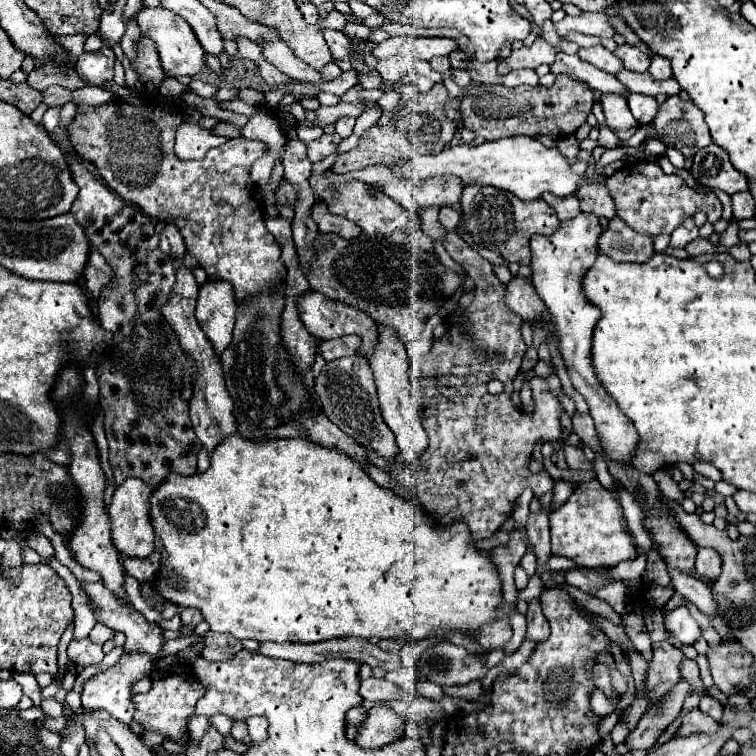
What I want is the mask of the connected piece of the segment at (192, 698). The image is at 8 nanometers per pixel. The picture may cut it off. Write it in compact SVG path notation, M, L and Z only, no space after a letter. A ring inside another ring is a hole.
M187 668L187 674L177 674L177 672L165 672L163 678L153 680L153 686L147 694L135 694L133 704L135 704L135 716L139 724L143 724L145 730L161 732L163 736L169 736L173 740L179 740L187 732L187 718L193 714L195 704L199 696L203 696L205 686L201 680Z

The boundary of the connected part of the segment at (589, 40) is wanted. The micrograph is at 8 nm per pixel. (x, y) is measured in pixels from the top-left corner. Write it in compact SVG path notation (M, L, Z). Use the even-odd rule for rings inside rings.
M569 34L569 36L567 36L567 40L569 40L569 42L577 42L581 48L591 48L591 46L601 44L601 38L585 36L585 34Z

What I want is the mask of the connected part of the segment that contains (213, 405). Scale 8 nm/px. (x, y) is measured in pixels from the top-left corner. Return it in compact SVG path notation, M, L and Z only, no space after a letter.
M179 268L177 270L177 282L171 288L171 300L167 300L167 304L163 304L163 316L165 320L173 326L175 334L179 336L179 342L185 350L185 354L195 360L195 366L199 368L199 376L195 380L193 386L193 400L189 402L189 416L195 428L195 434L199 436L201 444L207 448L209 456L211 452L231 434L235 434L235 418L233 418L233 402L227 394L225 388L225 380L223 380L223 370L221 370L221 362L219 356L215 354L211 342L207 340L207 336L203 334L203 330L199 328L197 320L195 320L195 302L197 302L197 292L199 286L195 282L193 270L189 268Z

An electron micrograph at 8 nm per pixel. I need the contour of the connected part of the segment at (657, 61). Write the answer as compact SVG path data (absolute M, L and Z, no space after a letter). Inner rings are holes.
M653 56L653 62L649 66L649 74L655 78L655 80L667 80L673 76L673 70L671 70L671 62L663 56Z

